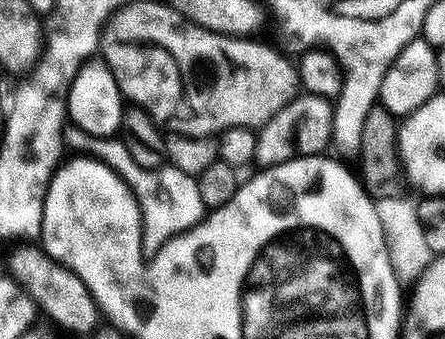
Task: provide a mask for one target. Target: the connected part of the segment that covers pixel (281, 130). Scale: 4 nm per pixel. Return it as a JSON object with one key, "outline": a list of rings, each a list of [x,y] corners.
{"outline":[[[299,94],[259,128],[254,161],[261,168],[270,168],[296,157],[319,156],[331,142],[333,113],[334,105],[329,98]]]}

